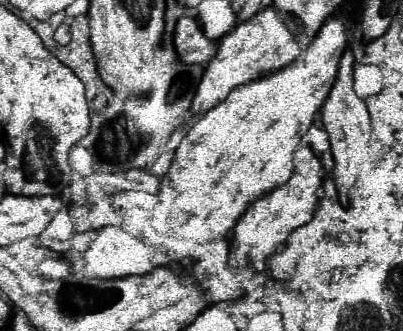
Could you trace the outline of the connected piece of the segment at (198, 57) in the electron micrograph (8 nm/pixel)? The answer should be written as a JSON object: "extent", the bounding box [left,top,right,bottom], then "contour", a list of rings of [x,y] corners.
{"extent":[175,17,219,63],"contour":[[[181,17],[175,31],[175,47],[185,63],[209,63],[213,53],[217,53],[219,41],[205,37],[197,19]]]}

